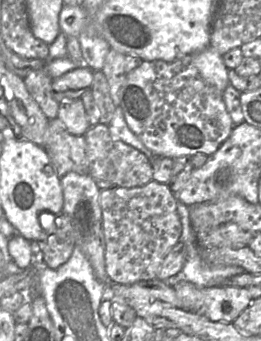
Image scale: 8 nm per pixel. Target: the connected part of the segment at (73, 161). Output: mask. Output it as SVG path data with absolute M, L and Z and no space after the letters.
M49 119L44 148L60 178L68 172L88 175L84 135L70 133L60 119Z

